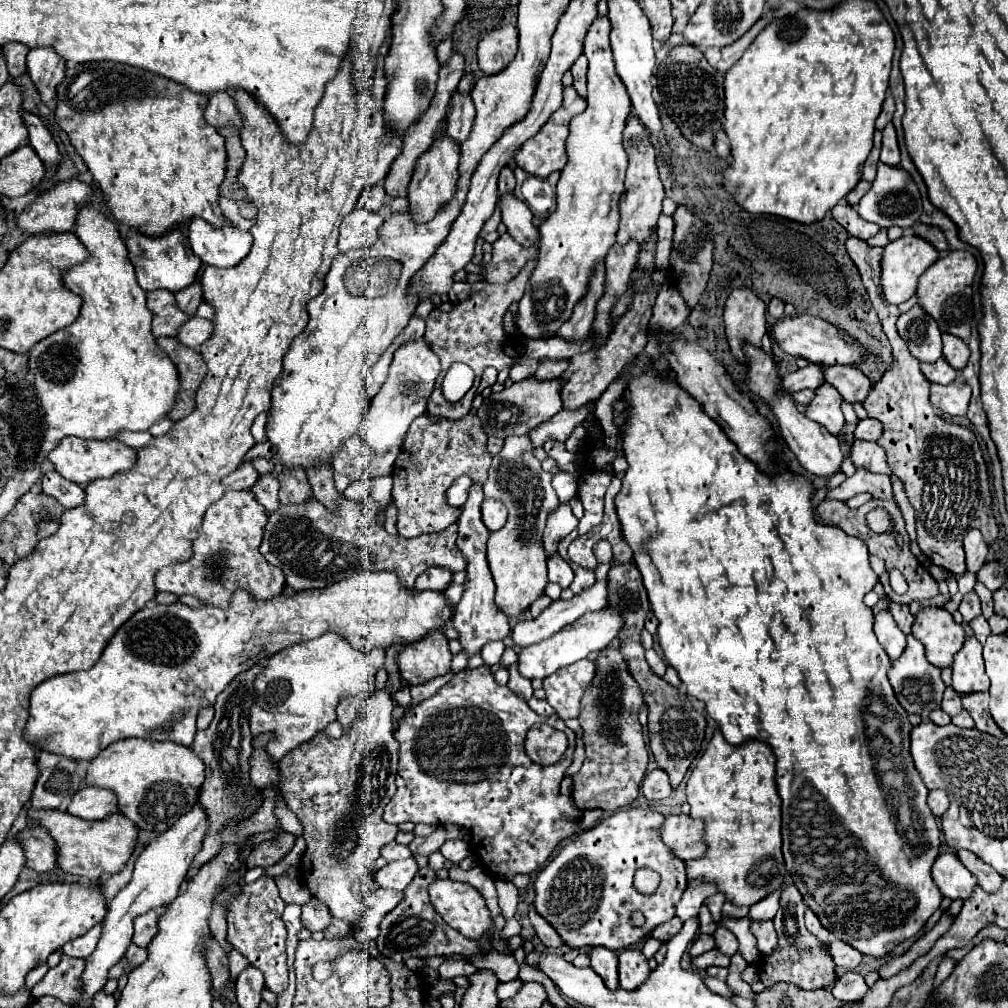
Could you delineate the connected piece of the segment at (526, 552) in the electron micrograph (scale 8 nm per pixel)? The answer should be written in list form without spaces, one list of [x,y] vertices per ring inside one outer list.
[[[507,437],[505,447],[493,457],[489,479],[483,485],[485,499],[497,499],[509,509],[507,523],[491,533],[487,541],[487,561],[493,573],[497,593],[495,605],[507,617],[519,617],[539,599],[545,591],[547,563],[543,549],[543,529],[547,511],[559,503],[555,489],[551,487],[551,473],[543,471],[541,461],[533,455],[533,445],[525,437]]]

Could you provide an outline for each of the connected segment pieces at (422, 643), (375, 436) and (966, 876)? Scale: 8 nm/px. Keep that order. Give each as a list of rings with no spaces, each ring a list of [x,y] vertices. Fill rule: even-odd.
[[[429,631],[423,639],[407,645],[399,655],[399,669],[409,685],[421,685],[451,671],[449,639],[443,631]]]
[[[417,339],[417,341],[407,341],[405,345],[401,345],[395,351],[395,359],[389,367],[389,377],[383,383],[381,391],[375,395],[375,399],[371,401],[369,413],[361,425],[361,437],[367,439],[369,449],[381,457],[385,453],[389,453],[393,447],[401,447],[403,439],[409,431],[411,421],[417,415],[427,413],[427,399],[433,391],[435,379],[439,375],[439,359],[437,355],[427,347],[425,339]]]
[[[941,853],[935,863],[933,863],[933,881],[937,883],[937,887],[941,889],[943,897],[949,899],[967,899],[967,895],[971,895],[977,879],[973,877],[971,871],[967,871],[963,867],[963,863],[959,861],[959,857],[955,853]]]

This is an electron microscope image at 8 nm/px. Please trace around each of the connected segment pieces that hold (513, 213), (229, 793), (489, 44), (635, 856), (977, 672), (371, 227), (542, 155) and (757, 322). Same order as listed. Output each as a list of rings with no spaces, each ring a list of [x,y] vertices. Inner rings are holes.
[[[507,191],[505,195],[499,197],[499,209],[503,223],[507,227],[507,233],[517,239],[517,243],[529,247],[539,243],[539,229],[533,227],[531,219],[533,213],[529,211],[527,203],[519,197],[515,197],[513,191]]]
[[[265,663],[253,665],[249,671],[243,671],[237,675],[225,691],[217,695],[215,701],[215,719],[211,725],[195,735],[195,741],[191,749],[195,755],[205,763],[205,781],[201,789],[201,805],[207,811],[209,817],[209,829],[221,829],[221,825],[229,819],[247,819],[247,813],[251,815],[263,801],[263,795],[257,797],[257,791],[249,783],[249,755],[251,755],[251,727],[249,727],[249,715],[251,705],[255,697],[255,675],[259,675],[265,669]]]
[[[513,25],[489,31],[477,47],[479,69],[485,75],[499,73],[515,57],[517,41],[519,41],[519,31]]]
[[[641,807],[619,809],[613,815],[601,819],[595,827],[569,839],[555,855],[555,859],[551,859],[541,869],[541,873],[535,879],[535,907],[539,915],[543,915],[555,927],[555,931],[559,931],[561,939],[569,947],[603,945],[619,951],[623,947],[637,945],[657,925],[675,917],[675,907],[681,901],[683,891],[687,889],[687,871],[685,871],[685,861],[679,859],[661,839],[663,821],[665,815],[653,809],[641,809]],[[639,867],[649,867],[661,875],[661,883],[655,895],[641,895],[633,889],[633,875]],[[635,909],[639,909],[645,915],[643,927],[635,927],[629,923],[631,913]]]
[[[969,635],[953,661],[953,689],[957,693],[987,691],[989,679],[983,665],[983,645]]]
[[[357,207],[351,211],[341,227],[339,227],[339,251],[347,253],[353,249],[371,247],[379,239],[379,229],[383,225],[383,217],[379,213],[371,213],[365,207]]]
[[[565,87],[565,89],[563,89],[563,105],[549,117],[549,121],[541,127],[541,131],[539,131],[535,137],[527,139],[527,141],[521,145],[521,149],[519,149],[517,155],[515,155],[517,165],[523,167],[527,173],[537,175],[537,177],[547,177],[547,175],[553,173],[553,171],[561,171],[561,167],[567,163],[565,141],[567,141],[567,137],[569,137],[569,121],[571,121],[573,115],[585,111],[585,107],[587,107],[587,101],[585,101],[581,95],[577,95],[575,87]]]
[[[747,287],[733,289],[725,303],[723,317],[731,351],[739,363],[745,363],[741,345],[761,345],[761,339],[767,333],[767,305]]]

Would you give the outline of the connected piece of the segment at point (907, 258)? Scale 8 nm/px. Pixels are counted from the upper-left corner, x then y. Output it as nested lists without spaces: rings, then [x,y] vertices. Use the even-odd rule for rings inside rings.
[[[903,235],[897,241],[887,243],[885,253],[883,253],[883,261],[881,261],[881,287],[883,287],[885,299],[895,305],[911,299],[917,293],[919,277],[937,259],[939,259],[939,251],[919,235]]]

